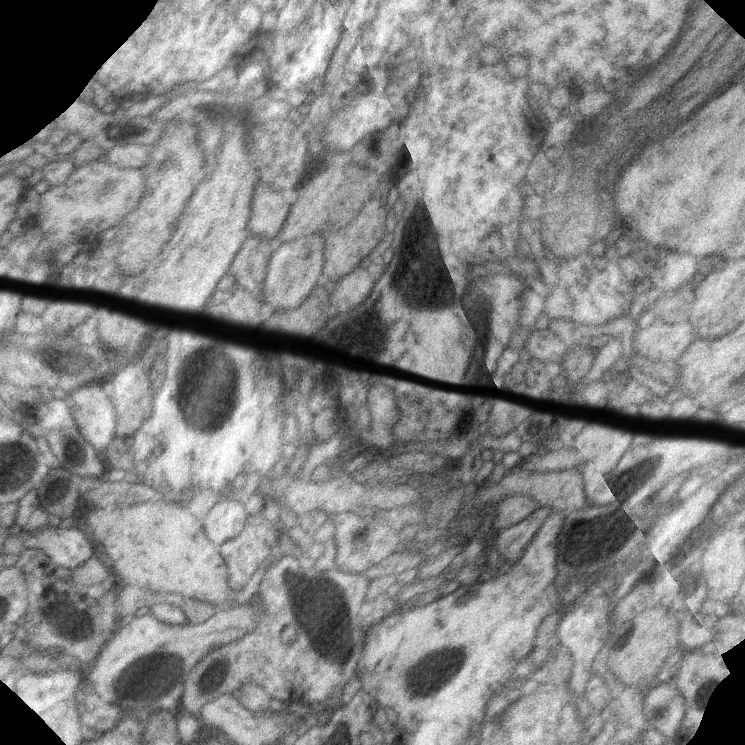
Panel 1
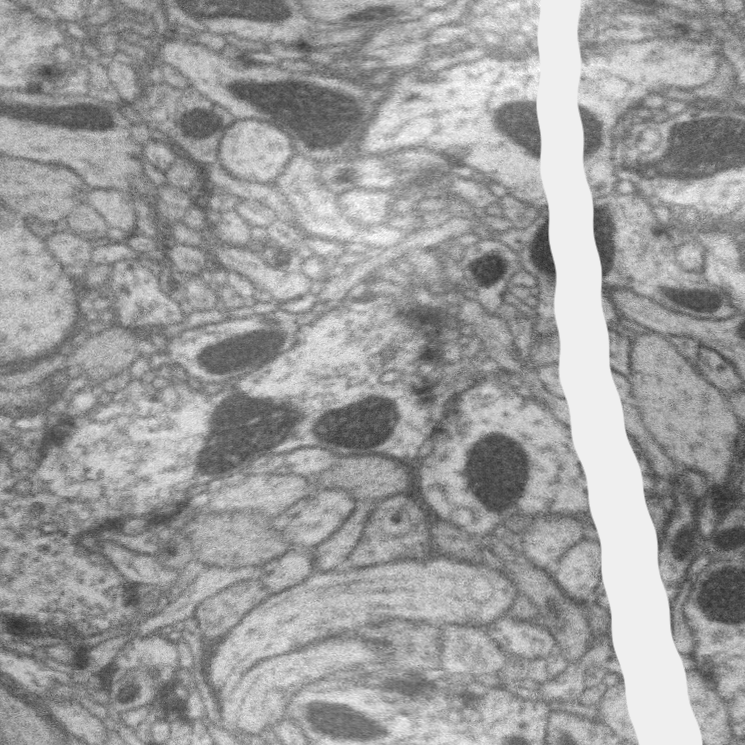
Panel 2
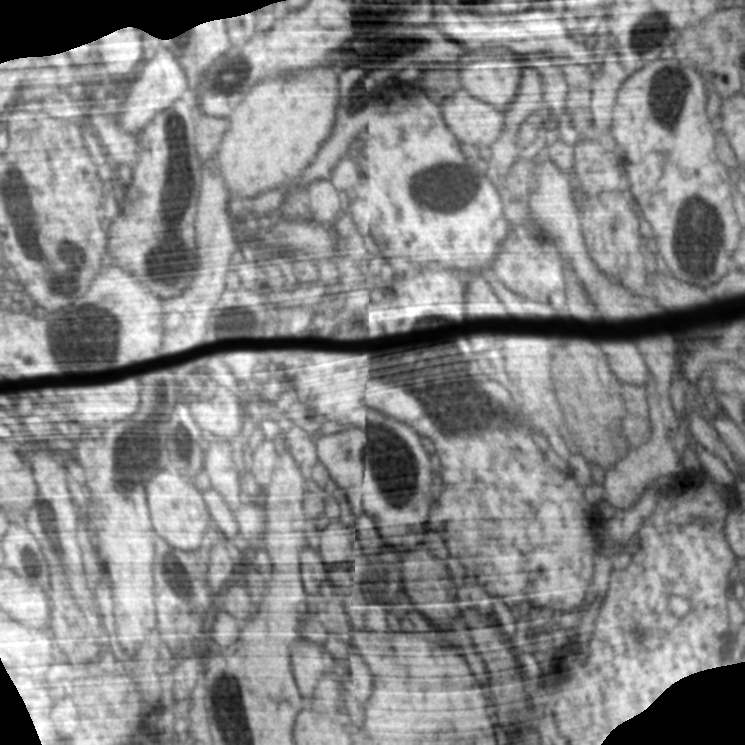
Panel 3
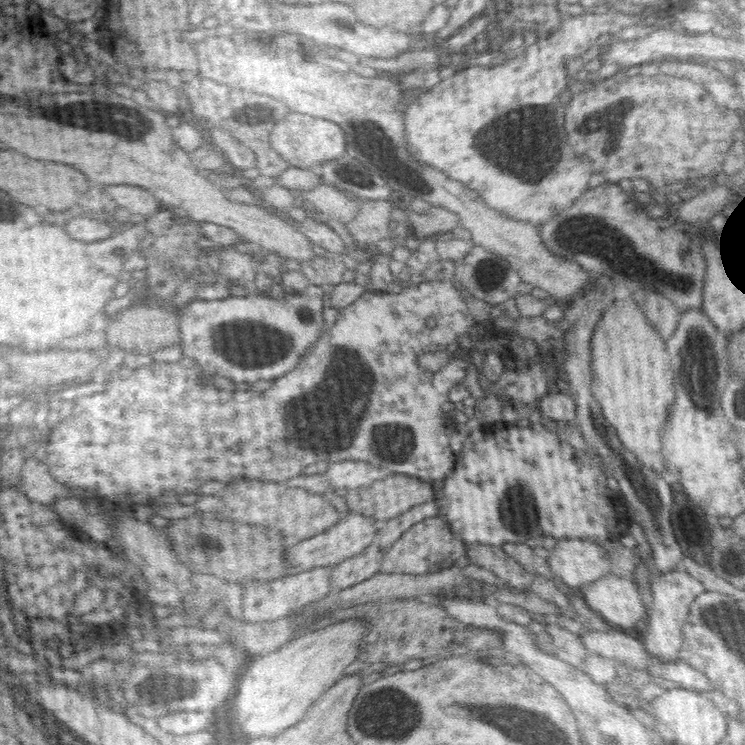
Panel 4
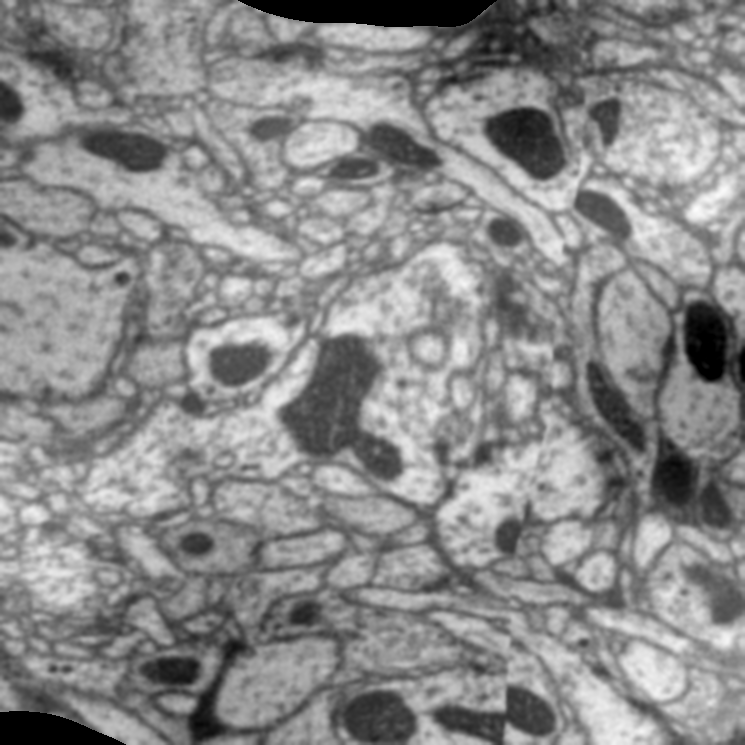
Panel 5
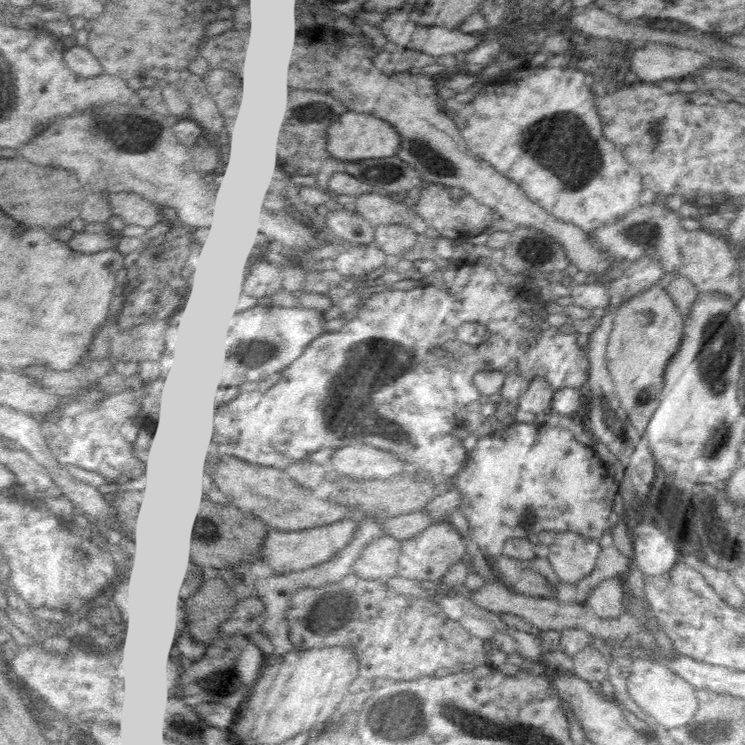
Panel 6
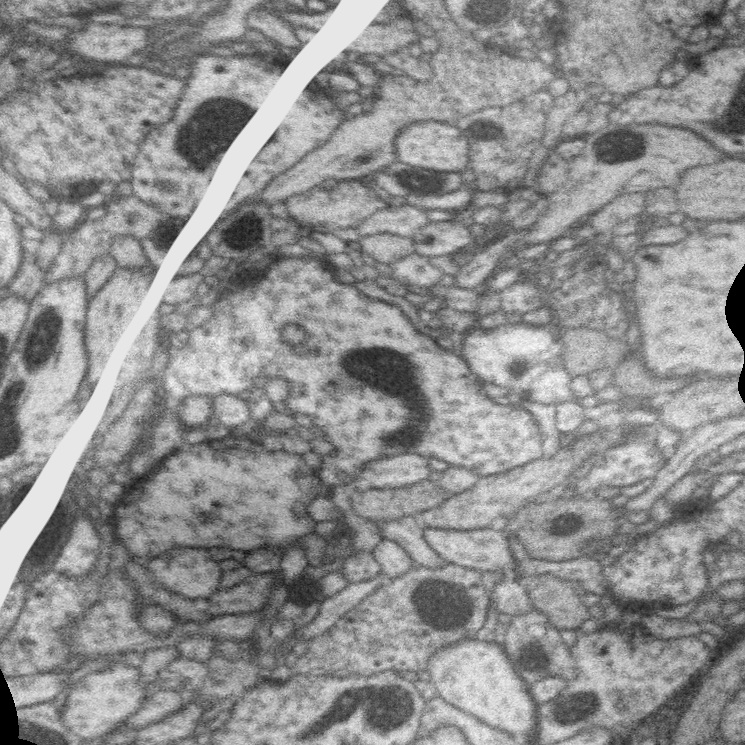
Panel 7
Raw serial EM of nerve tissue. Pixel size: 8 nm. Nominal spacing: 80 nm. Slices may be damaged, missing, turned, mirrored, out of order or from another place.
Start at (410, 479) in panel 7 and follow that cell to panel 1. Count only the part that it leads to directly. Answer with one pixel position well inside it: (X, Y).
(349, 290)

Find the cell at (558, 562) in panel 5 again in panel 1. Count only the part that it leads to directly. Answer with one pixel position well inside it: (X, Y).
(131, 395)

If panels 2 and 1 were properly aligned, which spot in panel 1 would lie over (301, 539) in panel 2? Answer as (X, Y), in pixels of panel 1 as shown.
(288, 245)

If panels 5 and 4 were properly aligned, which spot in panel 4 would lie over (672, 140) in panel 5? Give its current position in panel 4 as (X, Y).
(678, 134)

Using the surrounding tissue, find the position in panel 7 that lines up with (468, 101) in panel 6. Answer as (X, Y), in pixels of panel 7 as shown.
(336, 97)

